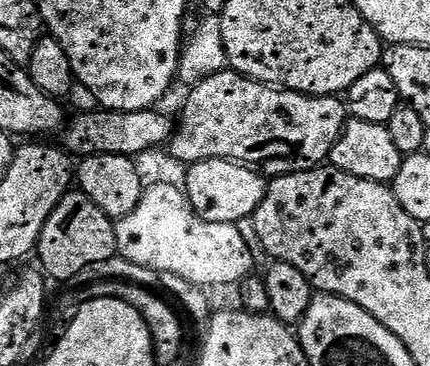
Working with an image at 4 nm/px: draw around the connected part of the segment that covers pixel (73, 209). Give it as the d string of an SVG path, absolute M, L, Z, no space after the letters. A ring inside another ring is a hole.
M78 194L77 203L62 202L51 213L47 225L43 225L39 255L46 259L44 270L57 279L73 279L80 271L114 258L113 228L114 224L109 216L102 215L100 209L85 194Z

